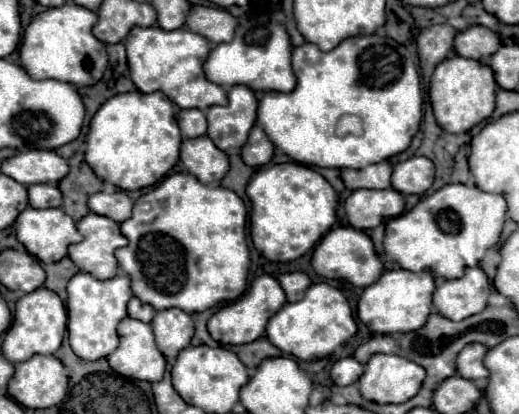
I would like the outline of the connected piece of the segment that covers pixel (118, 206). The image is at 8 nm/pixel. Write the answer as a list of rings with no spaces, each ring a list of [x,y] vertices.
[[[116,191],[116,193],[94,193],[88,197],[88,211],[90,213],[98,213],[104,217],[110,217],[112,221],[126,221],[132,213],[132,201],[128,199],[128,195],[124,191]]]

